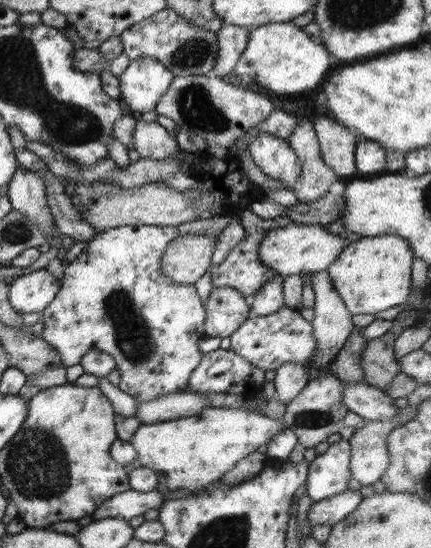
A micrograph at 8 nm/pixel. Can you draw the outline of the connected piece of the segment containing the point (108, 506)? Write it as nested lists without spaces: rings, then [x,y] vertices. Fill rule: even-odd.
[[[130,489],[105,500],[91,516],[95,520],[116,517],[130,521],[131,518],[144,515],[150,508],[159,510],[159,506],[164,501],[164,493],[157,489],[150,492],[138,492]]]

